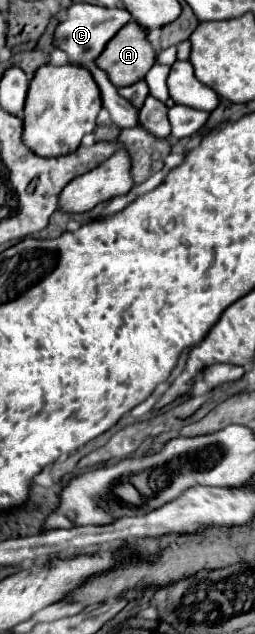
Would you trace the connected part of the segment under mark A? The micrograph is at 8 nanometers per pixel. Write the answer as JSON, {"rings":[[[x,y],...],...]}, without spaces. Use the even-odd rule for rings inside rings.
{"rings":[[[131,22],[107,42],[107,48],[97,58],[97,66],[107,72],[117,88],[121,88],[143,80],[155,64],[155,56],[157,52],[145,40],[145,30]]]}

